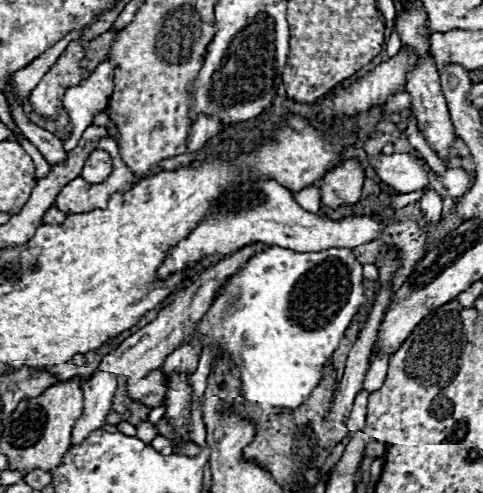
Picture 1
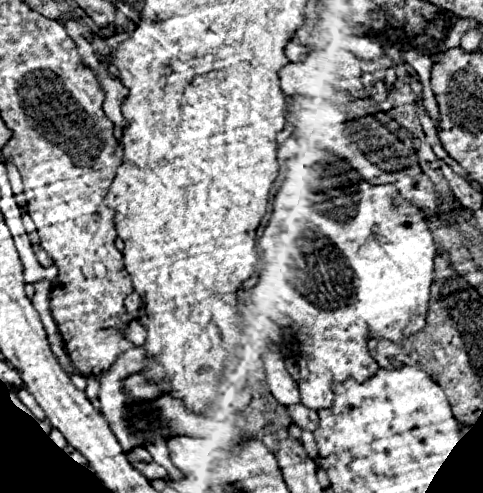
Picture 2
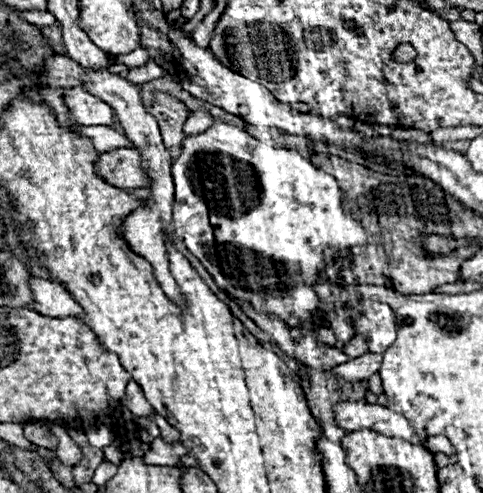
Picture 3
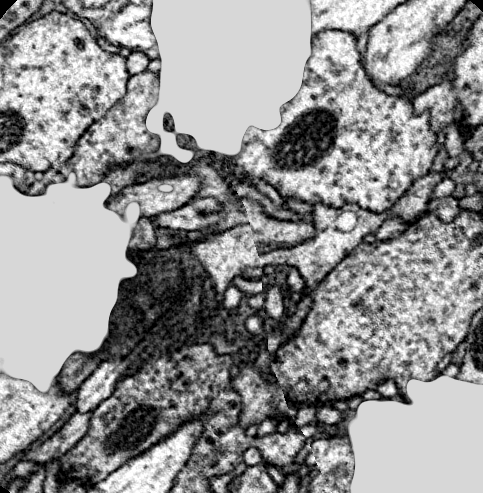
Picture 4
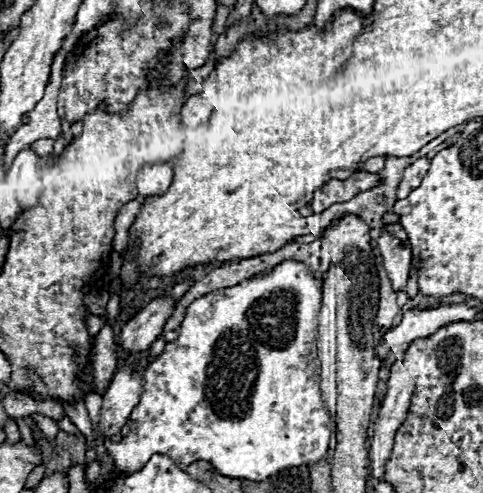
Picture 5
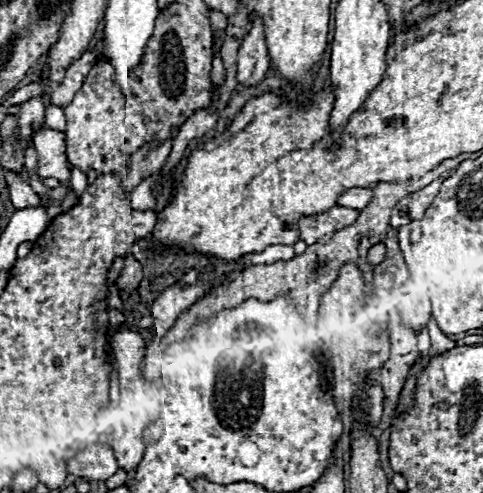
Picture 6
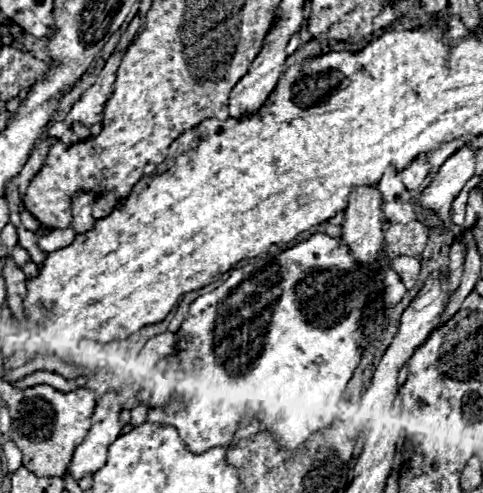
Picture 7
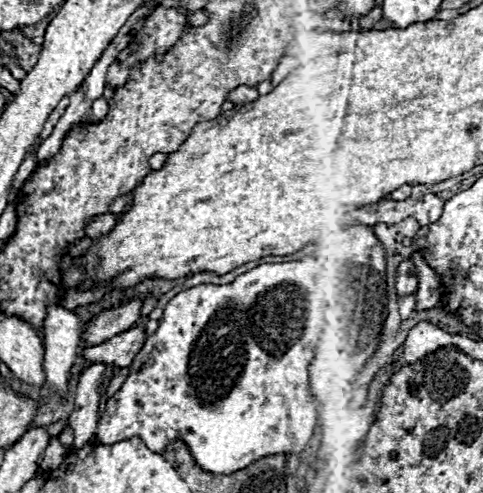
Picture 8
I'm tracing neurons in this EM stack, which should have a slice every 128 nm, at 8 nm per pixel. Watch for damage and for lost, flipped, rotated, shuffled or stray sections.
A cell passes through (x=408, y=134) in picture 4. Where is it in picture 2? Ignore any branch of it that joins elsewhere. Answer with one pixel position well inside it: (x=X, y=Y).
(x=343, y=263)

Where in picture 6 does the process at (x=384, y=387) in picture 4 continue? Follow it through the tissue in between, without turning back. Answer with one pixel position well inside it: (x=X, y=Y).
(x=0, y=287)

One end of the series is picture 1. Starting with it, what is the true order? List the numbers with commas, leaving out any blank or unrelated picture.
1, 3, 7, 2, 8, 5, 6, 4

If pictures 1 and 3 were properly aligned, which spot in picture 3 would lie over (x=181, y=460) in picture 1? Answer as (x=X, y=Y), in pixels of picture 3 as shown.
(x=398, y=320)

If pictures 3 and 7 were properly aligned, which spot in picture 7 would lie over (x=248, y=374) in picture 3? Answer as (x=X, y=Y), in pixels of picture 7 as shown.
(x=149, y=287)

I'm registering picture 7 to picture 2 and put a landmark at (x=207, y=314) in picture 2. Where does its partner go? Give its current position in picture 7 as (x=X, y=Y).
(x=149, y=275)

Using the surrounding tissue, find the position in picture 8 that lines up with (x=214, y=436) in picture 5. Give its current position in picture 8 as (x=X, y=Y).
(x=189, y=429)

